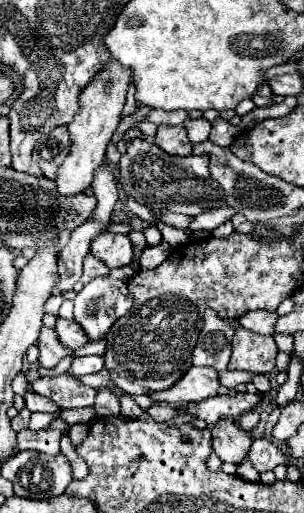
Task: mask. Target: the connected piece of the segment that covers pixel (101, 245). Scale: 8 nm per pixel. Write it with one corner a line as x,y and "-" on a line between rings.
103,233
91,241
91,251
93,257
103,261
109,269
111,267
125,267
131,263
133,257
133,243
129,235
113,235
113,233

